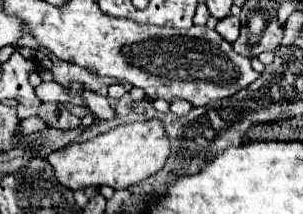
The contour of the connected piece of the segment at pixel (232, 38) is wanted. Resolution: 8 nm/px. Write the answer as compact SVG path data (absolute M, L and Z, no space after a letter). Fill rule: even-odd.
M226 16L226 18L222 18L218 22L218 26L216 26L216 32L224 40L228 40L228 42L236 42L236 38L240 34L240 18L238 16Z

